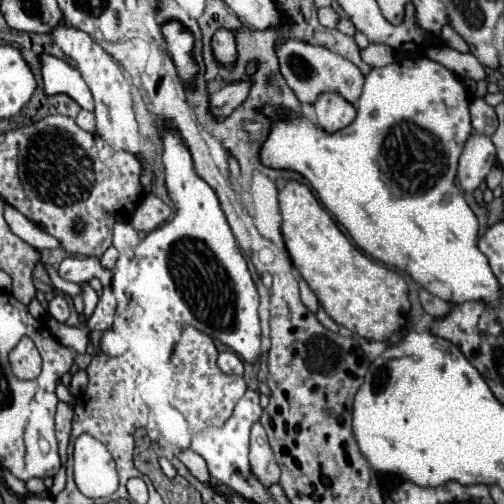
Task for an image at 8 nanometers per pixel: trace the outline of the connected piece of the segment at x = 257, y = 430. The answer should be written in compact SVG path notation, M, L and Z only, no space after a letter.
M255 422L251 428L251 450L249 450L249 462L251 462L251 472L255 478L265 486L271 488L273 484L279 484L279 466L275 462L273 450L267 442L265 428Z

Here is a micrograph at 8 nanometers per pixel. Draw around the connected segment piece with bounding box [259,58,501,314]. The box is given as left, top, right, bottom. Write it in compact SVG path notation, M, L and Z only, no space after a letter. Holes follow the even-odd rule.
M401 58L369 72L357 102L355 120L333 134L275 104L263 104L259 112L271 120L271 128L267 140L259 148L259 160L267 168L291 170L307 178L323 206L337 218L353 243L371 258L407 270L417 284L449 304L483 300L491 314L497 314L501 292L487 258L477 248L477 218L453 184L457 160L465 140L473 132L469 124L469 100L469 92L445 66L427 58L419 58L417 62ZM375 110L377 116L371 118L371 112Z

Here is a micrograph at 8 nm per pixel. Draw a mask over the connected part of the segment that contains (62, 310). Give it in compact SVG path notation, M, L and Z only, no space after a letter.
M55 296L47 306L49 316L53 316L57 322L67 322L69 318L69 302L65 296Z

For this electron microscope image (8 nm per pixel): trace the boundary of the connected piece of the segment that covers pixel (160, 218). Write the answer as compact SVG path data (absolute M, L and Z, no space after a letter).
M147 194L141 200L141 204L135 208L131 216L131 226L139 232L151 232L163 222L167 222L169 214L171 214L171 208L163 200L159 200L153 194Z

